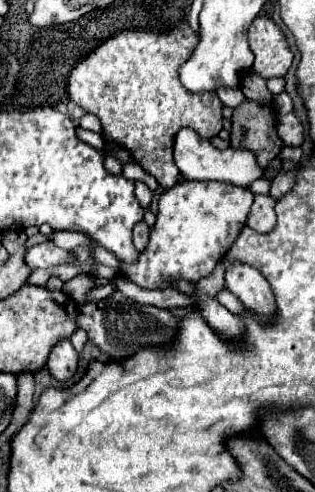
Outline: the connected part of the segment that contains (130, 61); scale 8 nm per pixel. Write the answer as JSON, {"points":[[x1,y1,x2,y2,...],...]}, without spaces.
{"points":[[189,20,163,34,149,30,119,32,89,52,69,76,69,98,99,116,103,138,127,148,163,188,175,186,179,178,171,156,177,130,189,126,199,136,213,138,223,124,223,104,217,94,191,94,179,82,177,68,187,60,195,44,197,34,191,30]]}

